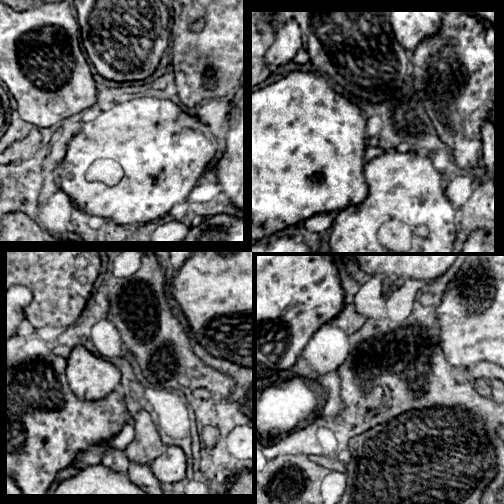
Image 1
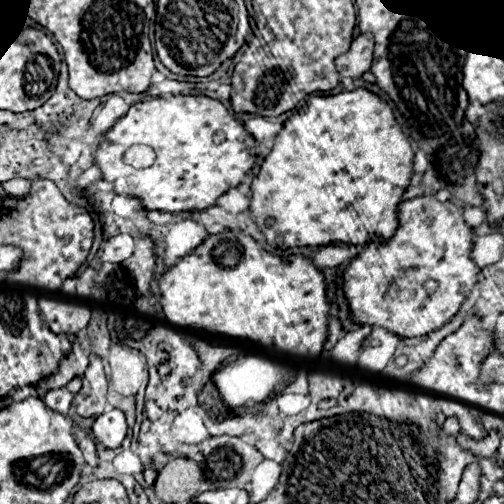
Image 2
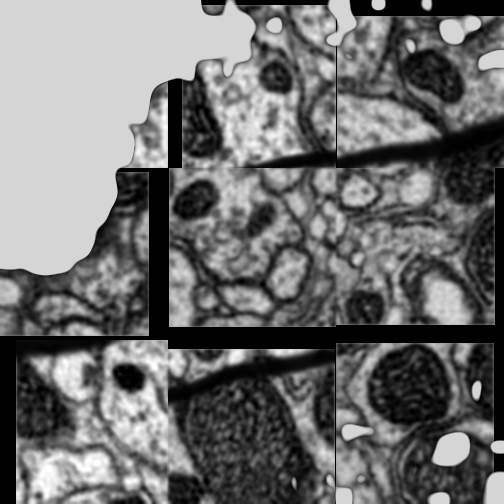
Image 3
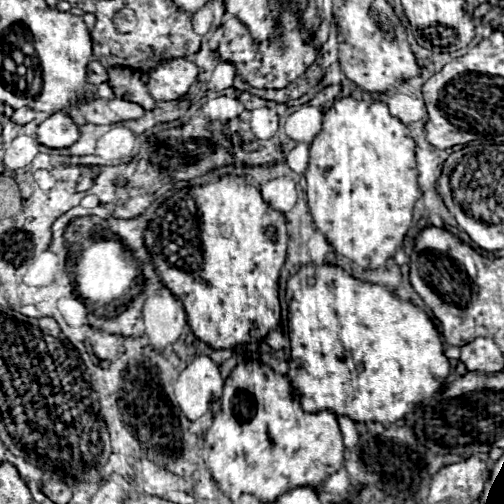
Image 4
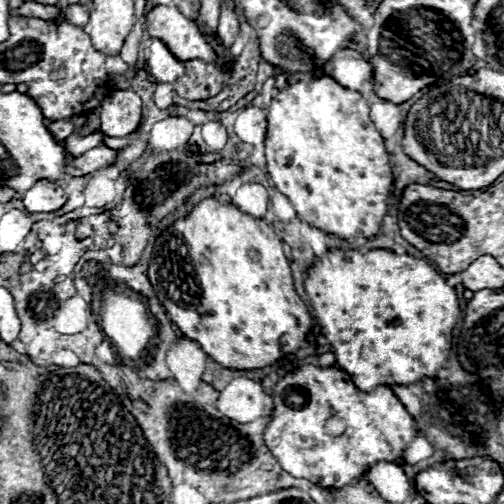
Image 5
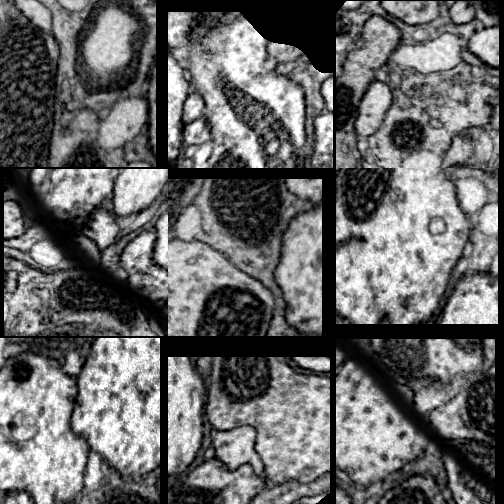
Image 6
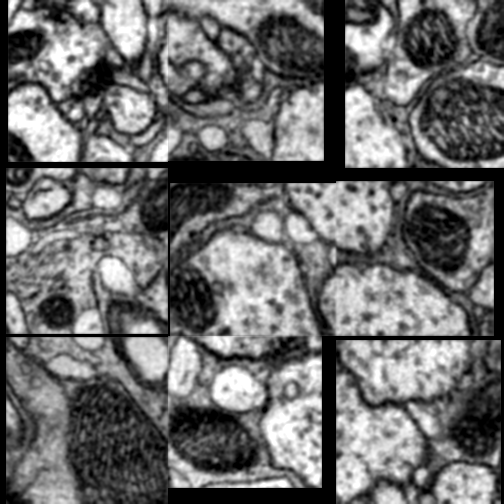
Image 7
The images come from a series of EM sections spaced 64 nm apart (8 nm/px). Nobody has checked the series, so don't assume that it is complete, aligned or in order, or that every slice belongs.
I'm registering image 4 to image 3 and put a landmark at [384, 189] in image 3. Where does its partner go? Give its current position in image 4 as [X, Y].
[82, 131]

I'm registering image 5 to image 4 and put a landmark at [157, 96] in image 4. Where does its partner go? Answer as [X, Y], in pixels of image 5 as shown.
[113, 131]

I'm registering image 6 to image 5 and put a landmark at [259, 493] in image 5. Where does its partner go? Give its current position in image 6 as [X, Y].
[240, 263]

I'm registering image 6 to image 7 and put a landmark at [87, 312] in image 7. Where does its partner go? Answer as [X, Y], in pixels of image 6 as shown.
[430, 160]

